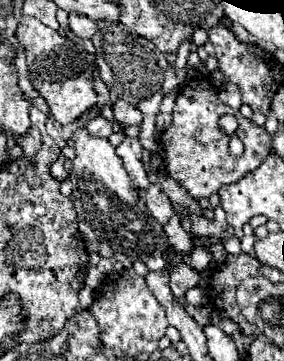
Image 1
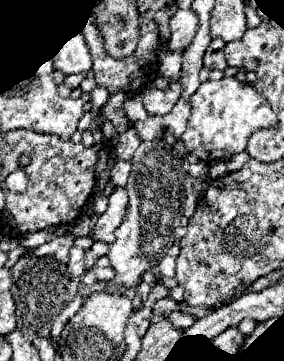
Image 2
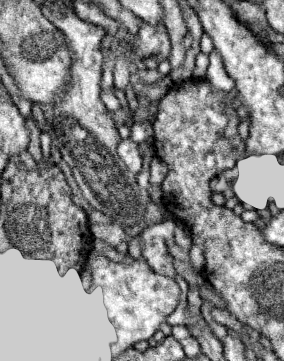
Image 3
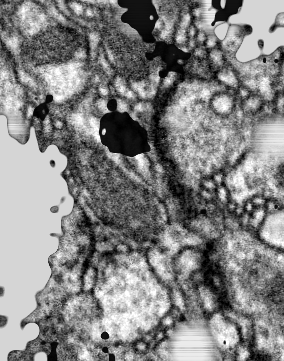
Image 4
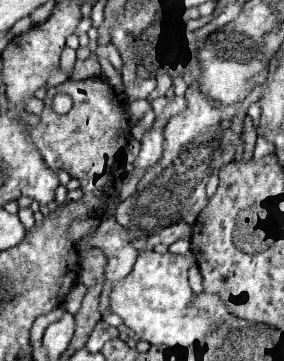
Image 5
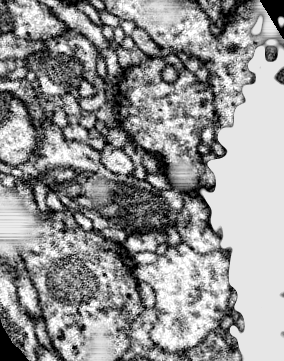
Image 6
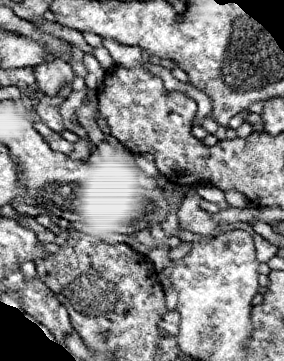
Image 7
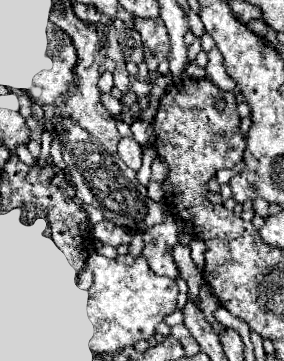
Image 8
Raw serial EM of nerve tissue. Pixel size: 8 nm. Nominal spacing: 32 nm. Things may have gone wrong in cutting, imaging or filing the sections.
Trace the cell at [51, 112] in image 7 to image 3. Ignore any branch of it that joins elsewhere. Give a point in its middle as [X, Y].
[122, 68]

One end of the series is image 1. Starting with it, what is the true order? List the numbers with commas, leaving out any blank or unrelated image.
1, 2, 4, 5, 6, 8, 3, 7

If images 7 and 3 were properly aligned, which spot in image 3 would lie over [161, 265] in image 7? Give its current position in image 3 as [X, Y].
[96, 254]

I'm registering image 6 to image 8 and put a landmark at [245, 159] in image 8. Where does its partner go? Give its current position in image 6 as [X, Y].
[219, 109]

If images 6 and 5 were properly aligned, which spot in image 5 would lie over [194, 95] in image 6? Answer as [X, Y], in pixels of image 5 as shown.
[52, 134]

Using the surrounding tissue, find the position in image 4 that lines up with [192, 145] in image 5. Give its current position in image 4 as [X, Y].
[91, 145]

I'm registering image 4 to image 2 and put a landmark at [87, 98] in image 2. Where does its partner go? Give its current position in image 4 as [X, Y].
[238, 212]

